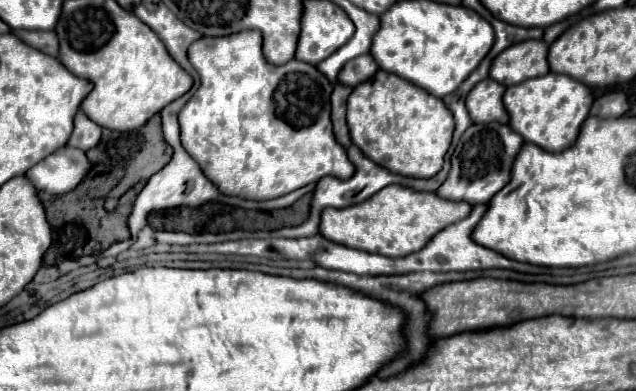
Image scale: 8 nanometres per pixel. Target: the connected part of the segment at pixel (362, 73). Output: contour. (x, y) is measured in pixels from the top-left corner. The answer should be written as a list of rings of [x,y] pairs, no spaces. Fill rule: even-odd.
[[[360,55],[360,57],[348,61],[346,67],[342,67],[336,81],[346,87],[356,87],[358,83],[370,79],[370,75],[374,75],[376,71],[378,71],[378,67],[376,67],[374,59],[370,59],[370,55]]]

